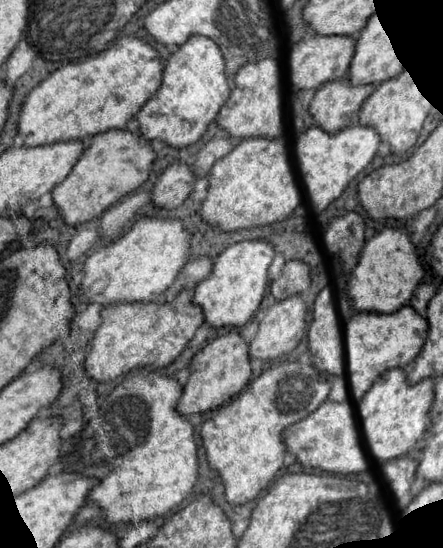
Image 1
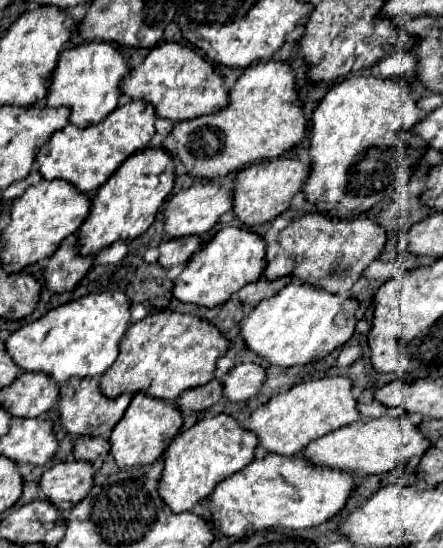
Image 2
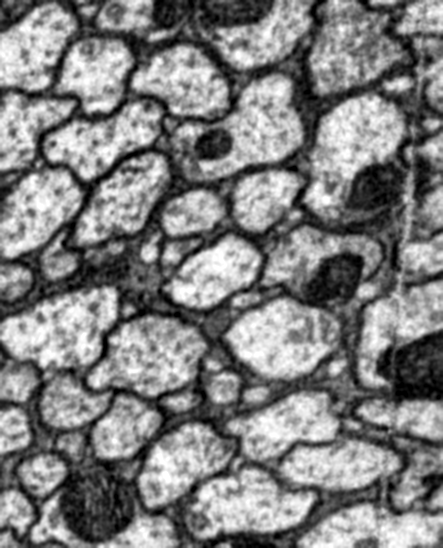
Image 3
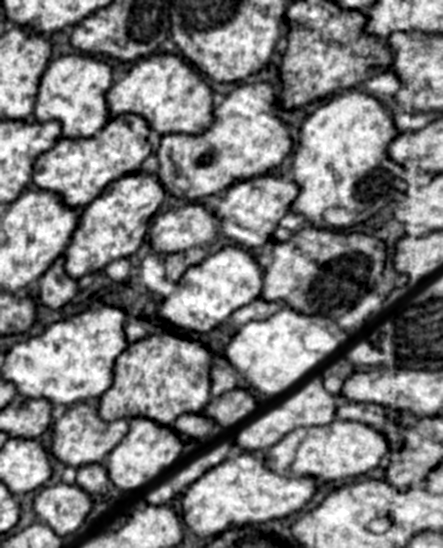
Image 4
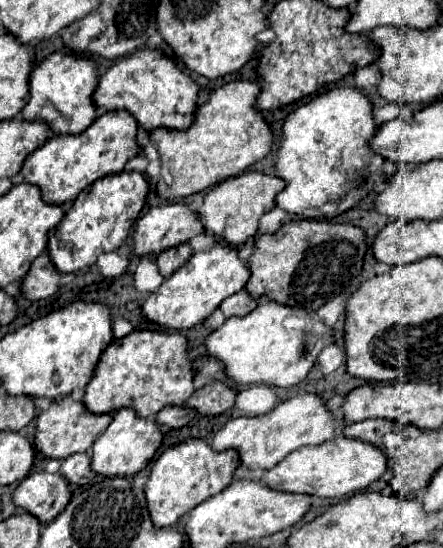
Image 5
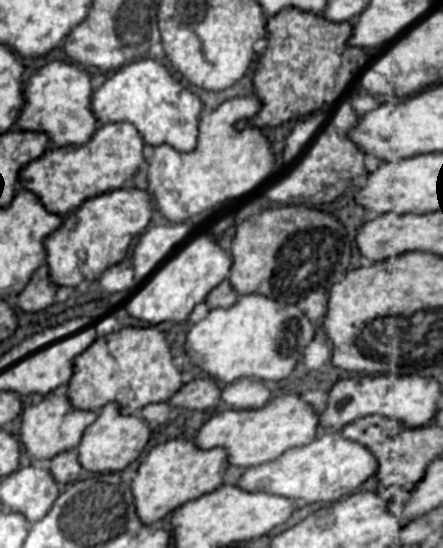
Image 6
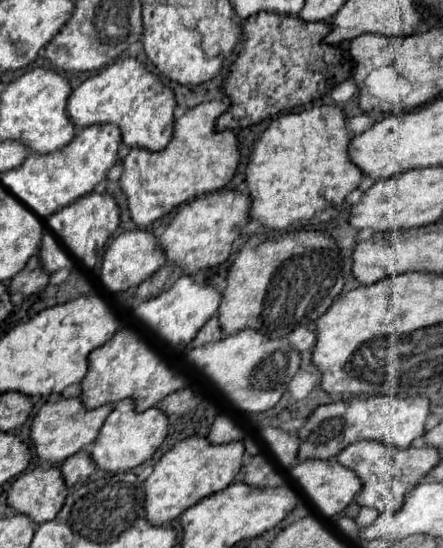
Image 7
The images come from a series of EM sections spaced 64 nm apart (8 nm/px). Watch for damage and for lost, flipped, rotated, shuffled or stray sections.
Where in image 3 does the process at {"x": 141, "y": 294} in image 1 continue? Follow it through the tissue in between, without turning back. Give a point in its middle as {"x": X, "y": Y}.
{"x": 285, "y": 340}

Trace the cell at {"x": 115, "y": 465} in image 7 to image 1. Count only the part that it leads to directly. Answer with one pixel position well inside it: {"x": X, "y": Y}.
{"x": 252, "y": 109}

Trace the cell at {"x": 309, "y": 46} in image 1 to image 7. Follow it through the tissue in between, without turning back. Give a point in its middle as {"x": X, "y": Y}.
{"x": 5, "y": 457}

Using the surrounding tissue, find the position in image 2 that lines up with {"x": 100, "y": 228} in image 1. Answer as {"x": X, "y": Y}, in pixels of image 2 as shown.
{"x": 330, "y": 362}

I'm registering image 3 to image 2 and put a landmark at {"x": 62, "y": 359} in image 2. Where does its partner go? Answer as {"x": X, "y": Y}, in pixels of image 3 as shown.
{"x": 55, "y": 345}

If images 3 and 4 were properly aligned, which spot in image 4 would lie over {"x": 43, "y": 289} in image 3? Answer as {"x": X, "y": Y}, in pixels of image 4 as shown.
{"x": 53, "y": 314}

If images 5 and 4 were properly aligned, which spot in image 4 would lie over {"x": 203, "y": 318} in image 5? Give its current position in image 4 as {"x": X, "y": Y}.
{"x": 211, "y": 328}

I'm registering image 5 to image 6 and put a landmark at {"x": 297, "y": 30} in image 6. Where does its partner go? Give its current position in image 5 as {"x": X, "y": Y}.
{"x": 289, "y": 21}

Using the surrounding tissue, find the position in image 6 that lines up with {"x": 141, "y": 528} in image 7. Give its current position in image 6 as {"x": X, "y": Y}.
{"x": 124, "y": 533}

